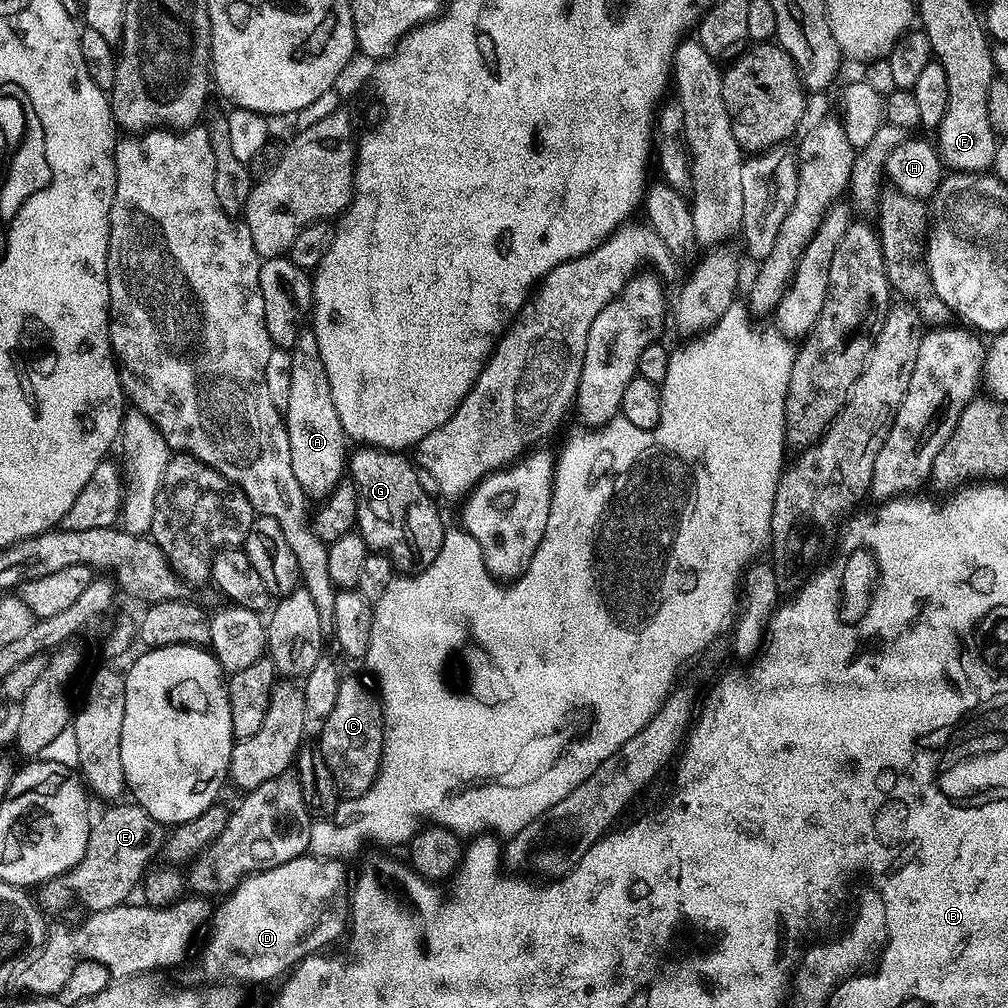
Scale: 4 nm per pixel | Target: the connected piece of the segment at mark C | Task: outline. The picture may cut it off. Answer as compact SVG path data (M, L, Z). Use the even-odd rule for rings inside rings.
M345 675L338 686L338 699L334 710L325 716L320 728L318 747L330 774L336 783L336 791L346 800L353 800L370 790L380 772L380 759L384 750L384 705L356 676Z

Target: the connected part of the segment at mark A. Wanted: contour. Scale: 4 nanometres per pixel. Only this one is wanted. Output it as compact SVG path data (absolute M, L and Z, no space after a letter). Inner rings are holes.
M301 331L291 353L290 391L284 405L291 466L304 492L312 498L323 498L337 487L345 475L348 439L334 408L329 379L326 378L325 364L321 360L315 332Z

